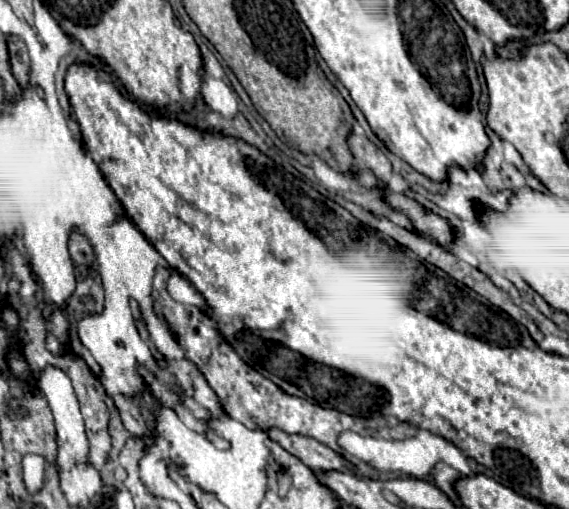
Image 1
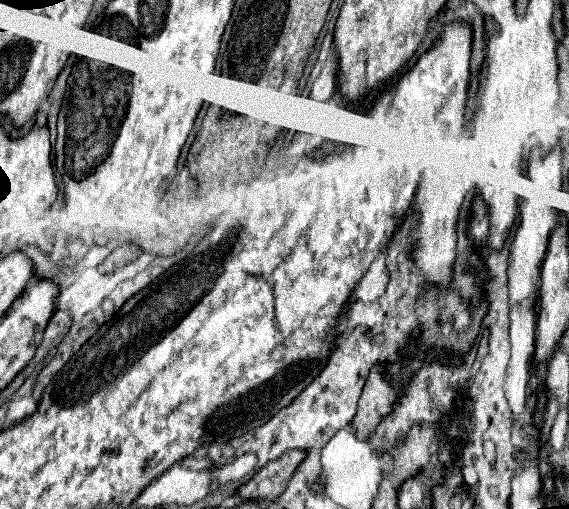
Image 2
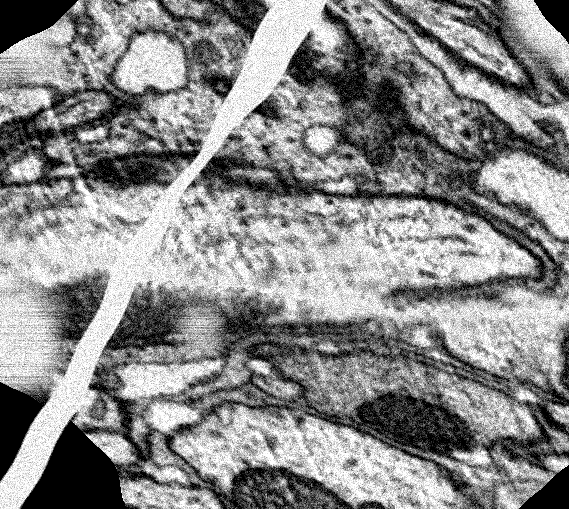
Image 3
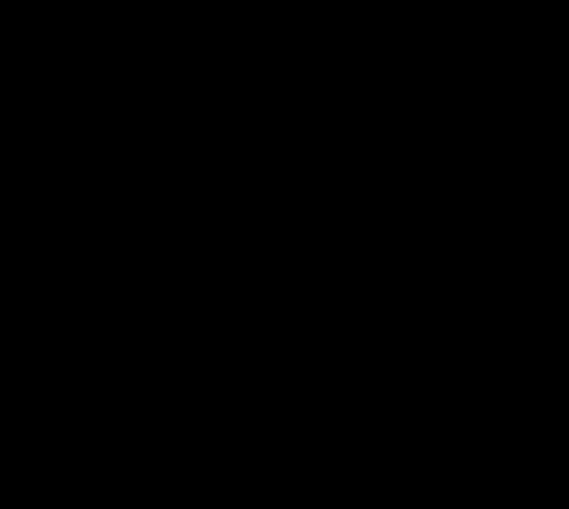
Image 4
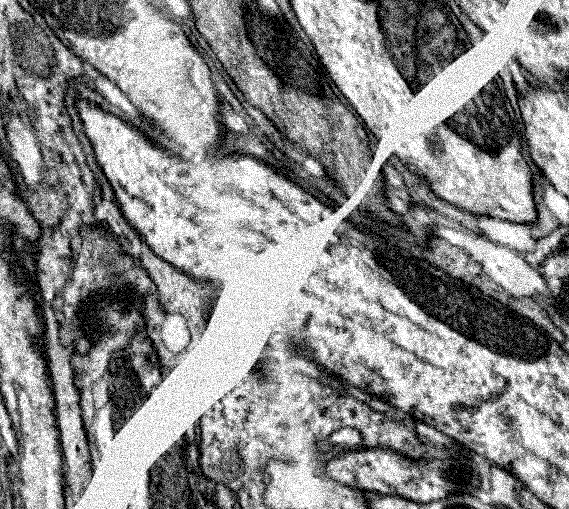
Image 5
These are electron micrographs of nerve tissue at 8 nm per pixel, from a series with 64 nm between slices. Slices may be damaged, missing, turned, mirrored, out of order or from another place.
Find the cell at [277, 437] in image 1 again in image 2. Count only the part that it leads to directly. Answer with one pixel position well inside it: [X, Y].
[267, 485]

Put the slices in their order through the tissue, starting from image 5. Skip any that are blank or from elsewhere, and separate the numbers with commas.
5, 3, 2, 1

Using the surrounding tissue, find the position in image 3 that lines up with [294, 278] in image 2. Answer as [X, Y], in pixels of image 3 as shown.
[301, 239]

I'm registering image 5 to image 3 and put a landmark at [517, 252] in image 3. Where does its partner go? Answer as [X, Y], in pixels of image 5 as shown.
[81, 118]

